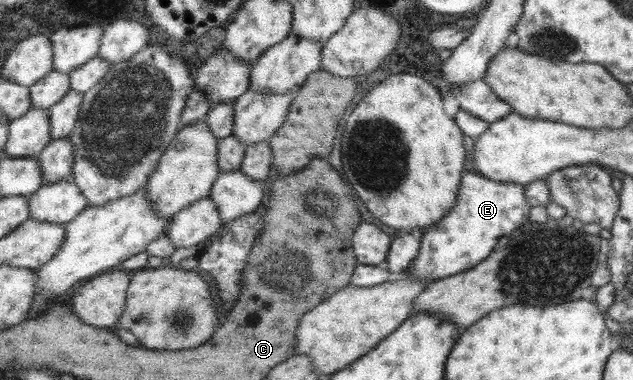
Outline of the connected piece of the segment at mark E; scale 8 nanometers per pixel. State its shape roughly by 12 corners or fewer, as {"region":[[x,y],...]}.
{"region":[[464,170],[406,273],[469,270],[526,222],[525,186]]}

